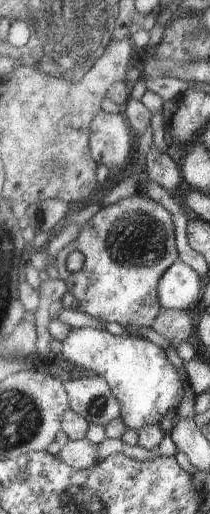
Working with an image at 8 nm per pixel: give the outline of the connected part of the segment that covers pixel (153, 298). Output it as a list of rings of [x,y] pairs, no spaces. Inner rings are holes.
[[[138,193],[102,207],[98,214],[82,226],[76,239],[62,247],[56,256],[56,266],[58,277],[65,279],[68,283],[70,295],[78,303],[80,312],[106,322],[116,322],[126,328],[130,326],[152,327],[163,308],[158,300],[160,280],[178,260],[176,226],[174,226],[172,212],[166,210],[156,200],[152,200],[147,194]],[[73,251],[84,255],[84,266],[78,272],[70,272],[66,268],[66,258]]]

